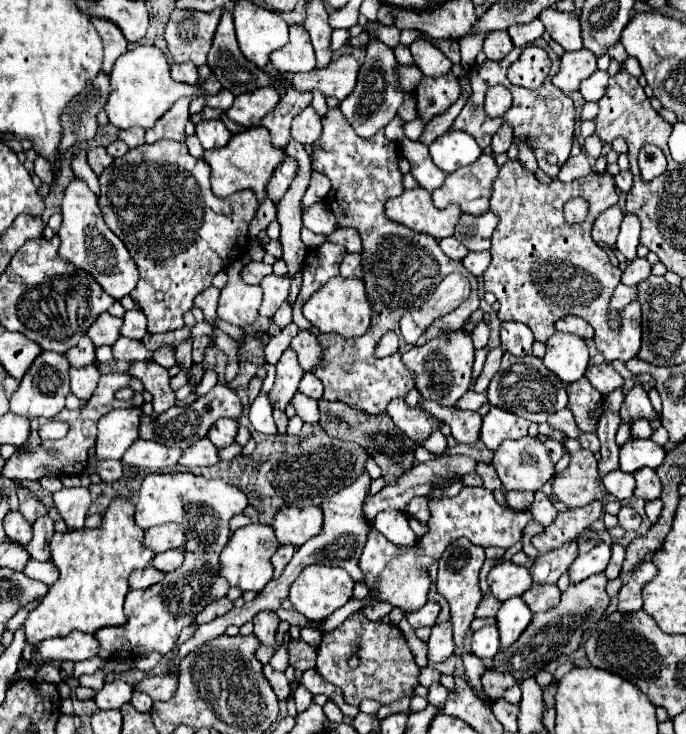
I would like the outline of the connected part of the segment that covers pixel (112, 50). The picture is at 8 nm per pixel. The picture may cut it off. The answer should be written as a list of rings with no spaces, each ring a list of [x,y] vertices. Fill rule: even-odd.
[[[89,16],[89,19],[94,22],[94,27],[96,27],[104,44],[102,72],[104,72],[106,76],[110,76],[110,72],[112,72],[112,64],[116,62],[118,56],[122,56],[122,54],[126,52],[128,42],[124,40],[122,32],[118,32],[118,28],[112,30],[112,24],[110,24],[110,22],[106,22],[106,20],[98,20],[98,18],[91,16]]]

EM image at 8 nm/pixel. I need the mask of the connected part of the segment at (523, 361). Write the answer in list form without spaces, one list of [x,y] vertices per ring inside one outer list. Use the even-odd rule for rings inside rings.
[[[506,352],[502,356],[500,370],[496,372],[496,376],[492,378],[492,382],[488,386],[488,400],[492,406],[504,408],[520,418],[540,424],[540,422],[546,422],[550,414],[566,408],[568,392],[566,392],[566,386],[562,384],[562,380],[558,380],[558,376],[554,376],[554,372],[550,372],[542,364],[542,360],[536,358],[534,354],[512,356]]]

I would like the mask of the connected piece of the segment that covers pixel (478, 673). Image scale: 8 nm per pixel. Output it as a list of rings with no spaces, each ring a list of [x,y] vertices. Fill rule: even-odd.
[[[464,652],[464,658],[462,658],[462,660],[464,660],[464,670],[466,670],[466,676],[468,676],[468,680],[470,680],[470,686],[472,686],[474,694],[476,694],[488,708],[492,708],[494,702],[486,696],[486,692],[484,692],[484,688],[482,688],[482,682],[480,682],[482,674],[486,672],[484,662],[482,662],[478,656],[468,654],[468,652]]]

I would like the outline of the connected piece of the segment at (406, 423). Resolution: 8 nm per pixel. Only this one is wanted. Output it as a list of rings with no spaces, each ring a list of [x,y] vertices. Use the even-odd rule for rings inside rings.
[[[392,400],[392,402],[390,402],[390,408],[386,408],[386,412],[392,416],[394,424],[396,424],[406,436],[414,438],[414,442],[418,442],[418,444],[422,444],[422,442],[430,436],[434,424],[440,424],[440,422],[438,422],[434,416],[430,416],[426,410],[422,410],[422,408],[418,408],[418,406],[416,406],[416,408],[408,408],[404,400]]]

